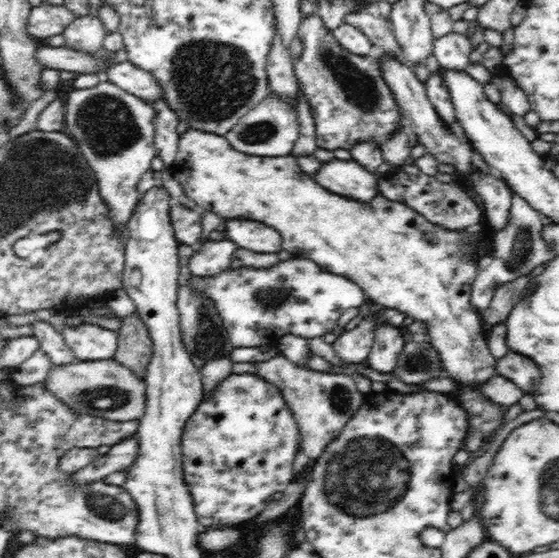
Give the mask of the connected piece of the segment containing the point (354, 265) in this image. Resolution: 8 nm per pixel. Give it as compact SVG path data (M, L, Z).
M188 128L179 136L177 155L170 170L172 177L200 210L213 212L222 220L255 220L276 228L282 234L282 249L293 257L312 260L324 272L348 277L374 304L404 312L406 317L424 323L431 345L440 355L445 376L456 381L456 392L451 397L468 411L468 434L462 442L463 450L473 454L488 446L484 445L485 442L492 440L502 427L500 424L506 408L479 392L484 383L496 376L497 365L497 358L488 349L482 316L470 305L472 283L479 273L478 262L490 248L490 242L481 236L481 232L445 229L432 224L407 205L388 202L380 194L372 202L356 202L344 200L344 196L332 196L332 192L320 188L316 180L298 168L296 158L290 160L288 156L244 154L232 148L225 136L200 132L195 128Z

